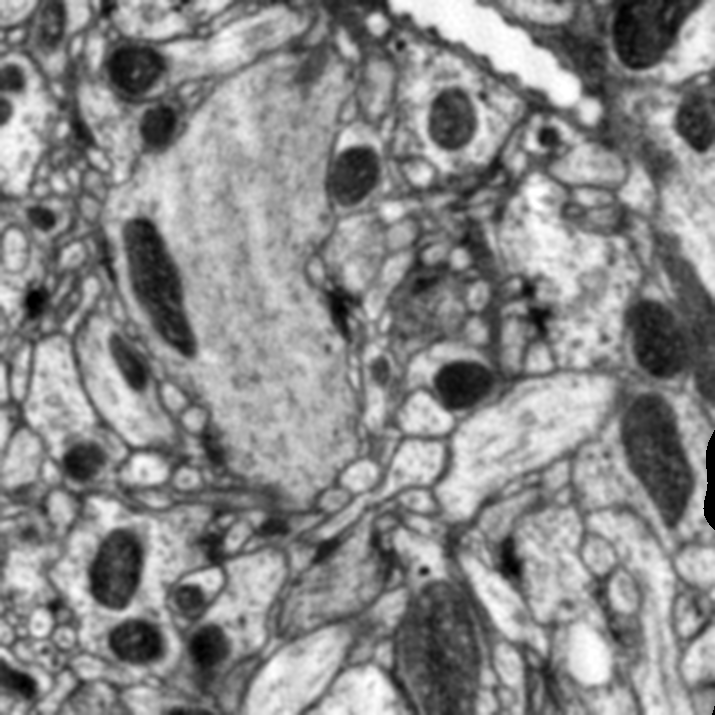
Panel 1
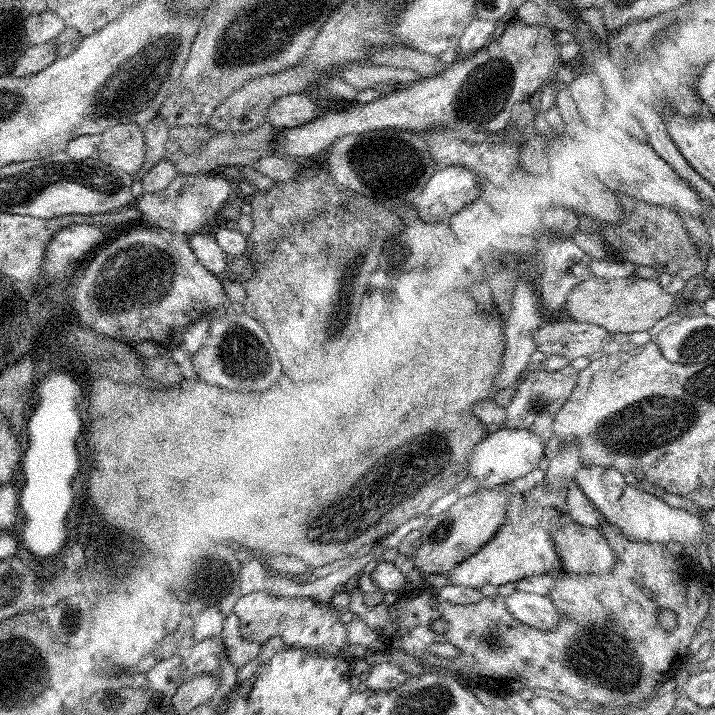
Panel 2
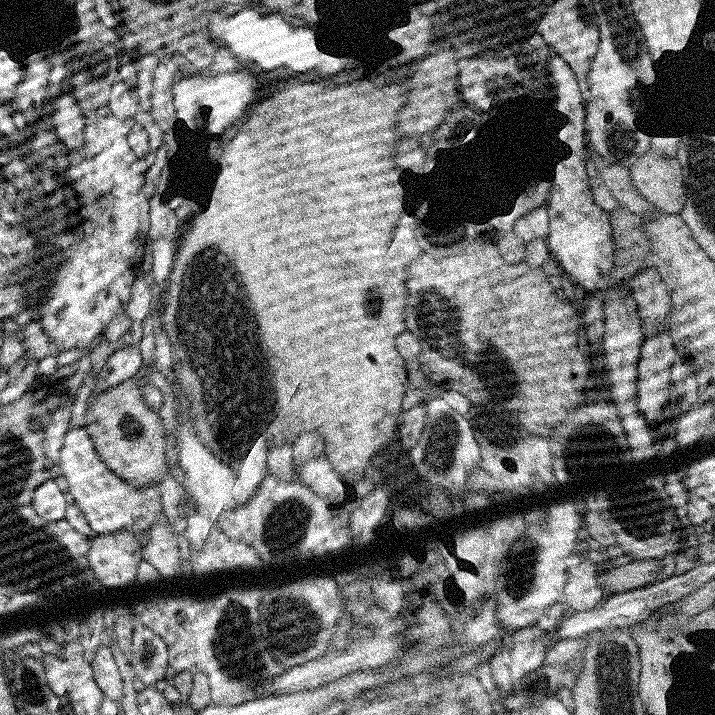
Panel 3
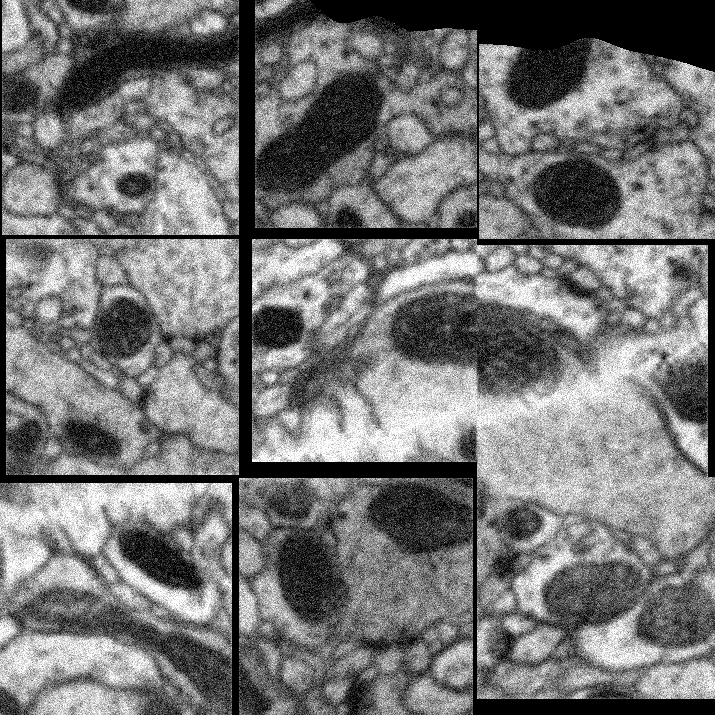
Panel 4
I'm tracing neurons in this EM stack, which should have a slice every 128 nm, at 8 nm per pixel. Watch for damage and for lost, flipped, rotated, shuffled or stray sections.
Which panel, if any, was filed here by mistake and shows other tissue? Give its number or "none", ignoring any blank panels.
none

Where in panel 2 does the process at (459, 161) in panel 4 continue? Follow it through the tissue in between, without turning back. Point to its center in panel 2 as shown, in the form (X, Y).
(524, 545)

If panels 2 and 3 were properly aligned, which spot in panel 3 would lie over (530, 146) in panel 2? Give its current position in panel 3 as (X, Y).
(564, 531)

